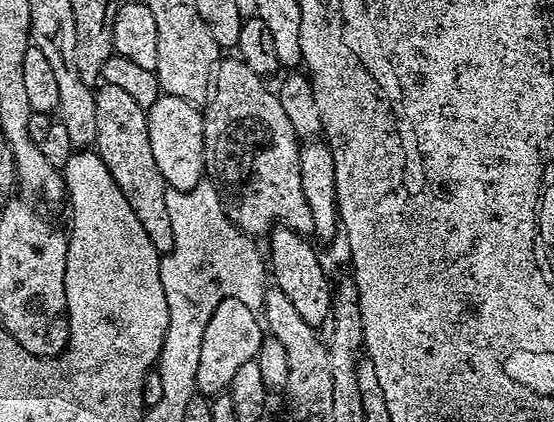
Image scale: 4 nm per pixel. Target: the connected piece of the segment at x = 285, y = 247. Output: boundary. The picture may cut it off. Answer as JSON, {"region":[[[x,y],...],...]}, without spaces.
{"region":[[[277,226],[268,236],[270,242],[270,255],[268,251],[268,271],[272,276],[273,286],[280,289],[280,293],[284,293],[284,297],[288,297],[288,301],[292,301],[293,307],[296,308],[296,313],[300,313],[300,317],[304,317],[304,321],[315,329],[321,328],[330,317],[330,303],[332,294],[332,279],[331,276],[324,273],[324,269],[318,260],[319,252],[313,251],[309,243],[304,240],[299,232],[291,231],[288,227]]]}

